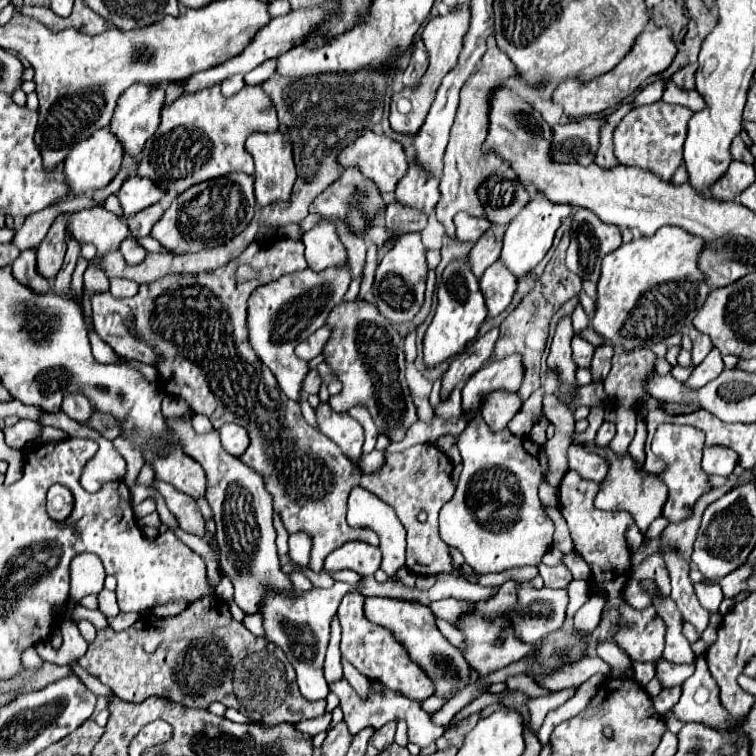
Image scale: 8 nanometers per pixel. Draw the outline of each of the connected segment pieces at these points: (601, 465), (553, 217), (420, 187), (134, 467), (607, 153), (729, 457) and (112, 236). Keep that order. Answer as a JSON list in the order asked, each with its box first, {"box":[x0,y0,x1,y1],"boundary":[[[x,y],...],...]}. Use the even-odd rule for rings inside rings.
[{"box":[568,445,606,483],"boundary":[[[570,445],[568,459],[570,459],[570,469],[574,469],[582,479],[600,483],[606,475],[606,461],[584,453],[580,445]]]},{"box":[500,193,572,277],"boundary":[[[536,193],[526,203],[526,207],[514,217],[514,221],[510,221],[510,225],[506,229],[506,237],[504,237],[504,247],[502,247],[500,259],[506,263],[508,269],[512,269],[512,273],[516,277],[526,275],[528,271],[532,271],[544,259],[548,249],[552,247],[556,229],[562,225],[562,219],[568,217],[570,213],[572,213],[572,205],[552,203],[546,195]]]},{"box":[394,159,438,213],"boundary":[[[414,159],[408,161],[408,171],[394,193],[396,201],[424,213],[432,213],[438,203],[438,181],[422,169]]]},{"box":[114,437,144,487],"boundary":[[[118,437],[118,441],[114,441],[114,447],[118,449],[118,453],[126,461],[126,477],[124,477],[124,481],[126,481],[128,487],[132,487],[136,483],[136,479],[138,479],[138,473],[140,473],[142,465],[144,465],[144,455],[142,455],[138,445],[134,445],[132,441],[122,439],[122,437]]]},{"box":[594,103,630,167],"boundary":[[[624,103],[620,105],[614,113],[610,113],[604,121],[604,125],[600,127],[600,145],[598,145],[598,151],[596,151],[596,157],[594,157],[594,163],[600,165],[600,167],[614,167],[618,165],[618,161],[614,161],[614,151],[612,151],[612,133],[616,129],[616,125],[622,121],[622,117],[630,111],[630,103]]]},{"box":[702,449,738,477],"boundary":[[[704,449],[704,457],[702,457],[704,473],[726,477],[734,471],[736,463],[738,463],[738,459],[728,449]]]},{"box":[66,207,128,256],"boundary":[[[104,207],[72,213],[66,223],[66,231],[80,245],[94,244],[98,256],[108,254],[112,246],[119,246],[128,236],[124,219],[112,215]]]}]

